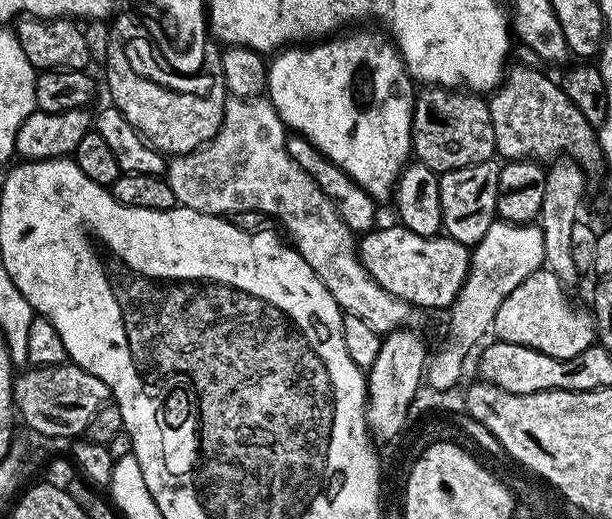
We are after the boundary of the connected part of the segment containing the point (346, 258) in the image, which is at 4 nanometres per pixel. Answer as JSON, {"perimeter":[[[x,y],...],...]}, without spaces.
{"perimeter":[[[238,97],[226,100],[223,123],[212,139],[206,145],[200,145],[195,151],[174,156],[167,165],[167,180],[171,191],[175,191],[175,199],[178,206],[186,209],[194,209],[200,213],[212,213],[214,215],[233,215],[229,213],[266,213],[277,221],[285,224],[285,229],[290,233],[291,244],[297,250],[297,254],[306,261],[319,275],[323,287],[331,291],[335,303],[341,309],[342,314],[350,313],[359,315],[363,323],[368,323],[377,333],[382,335],[394,333],[397,329],[408,326],[411,306],[401,297],[393,297],[363,267],[361,257],[357,254],[357,241],[354,233],[347,227],[347,223],[339,215],[339,211],[315,187],[315,179],[287,155],[287,143],[285,138],[287,130],[281,116],[275,111],[275,107],[267,99],[254,99],[244,101]]]}

